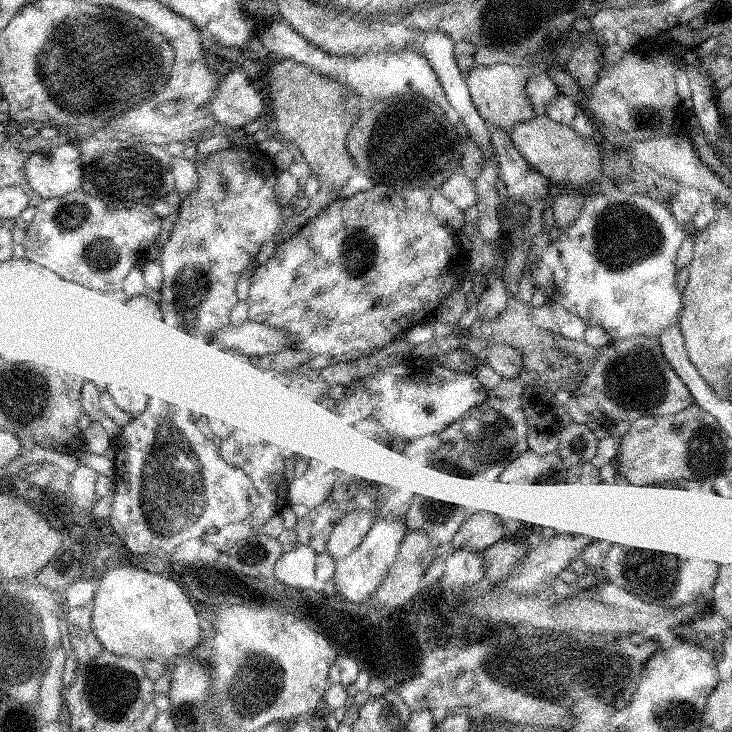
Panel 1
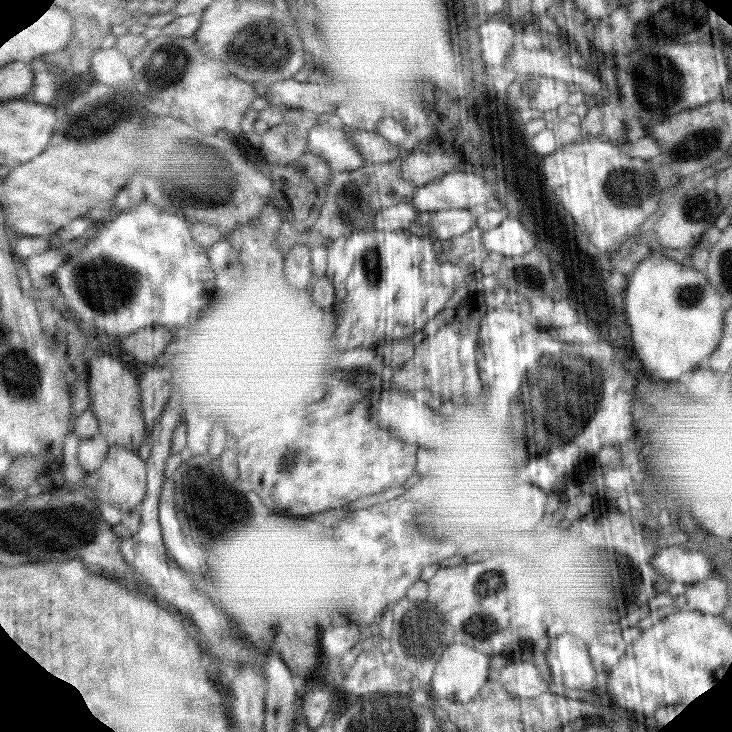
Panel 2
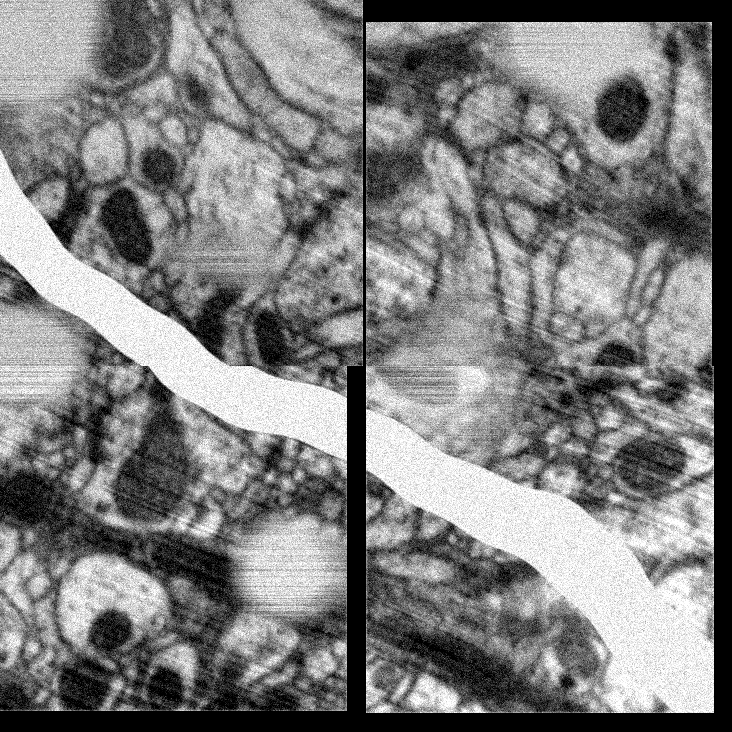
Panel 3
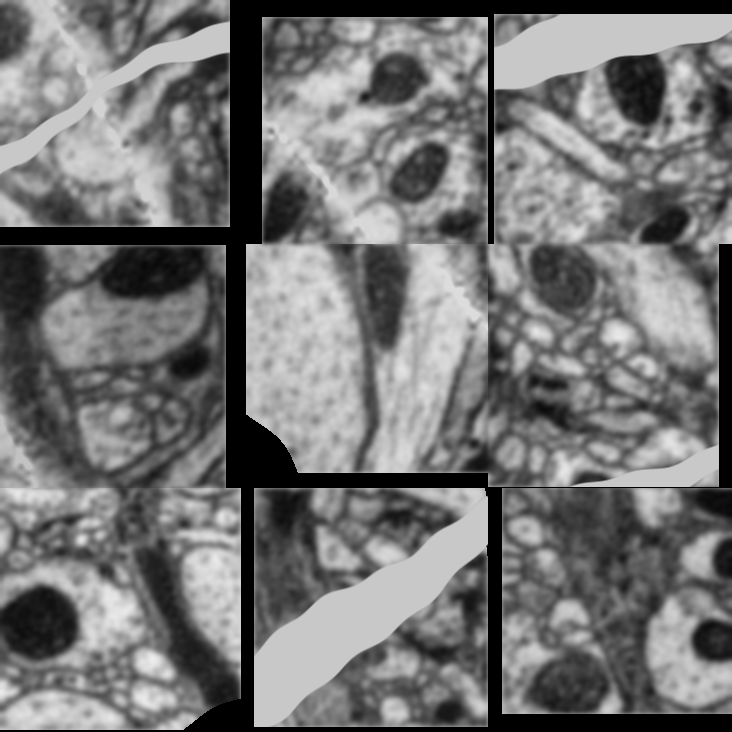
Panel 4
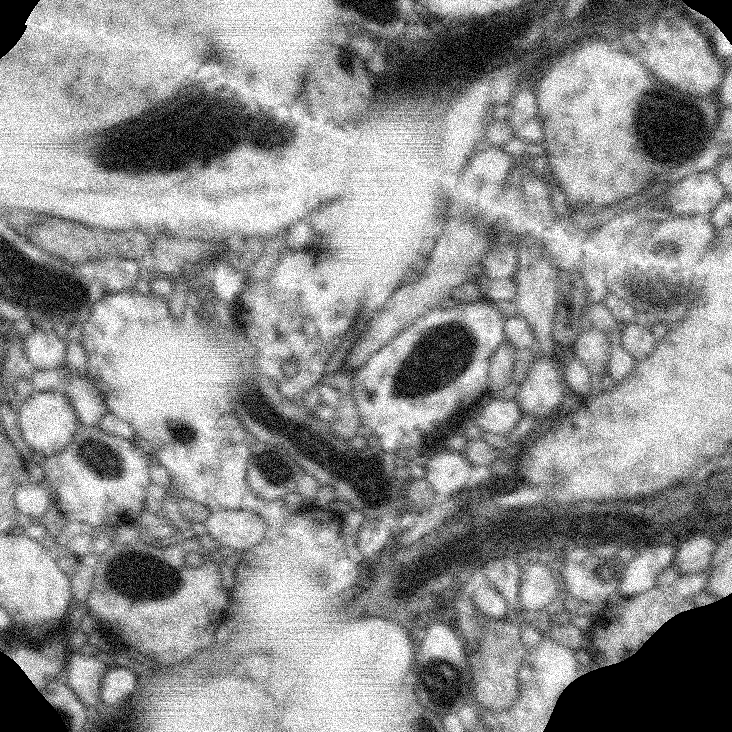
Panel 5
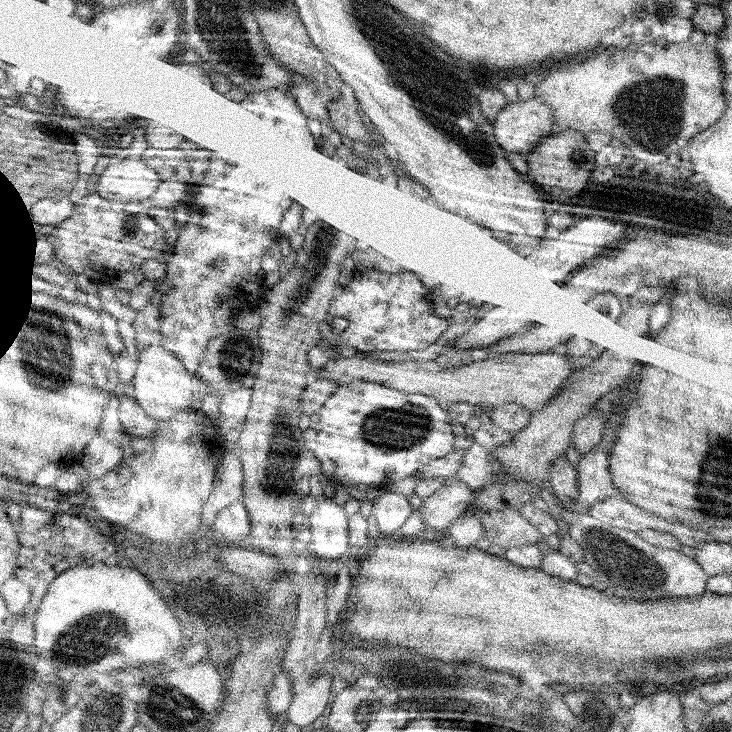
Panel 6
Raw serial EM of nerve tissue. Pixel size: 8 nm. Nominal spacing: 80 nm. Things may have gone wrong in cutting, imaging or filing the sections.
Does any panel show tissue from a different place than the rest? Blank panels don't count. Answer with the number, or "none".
none

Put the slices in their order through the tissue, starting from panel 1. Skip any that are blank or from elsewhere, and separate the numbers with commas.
1, 2, 3, 4, 5, 6

